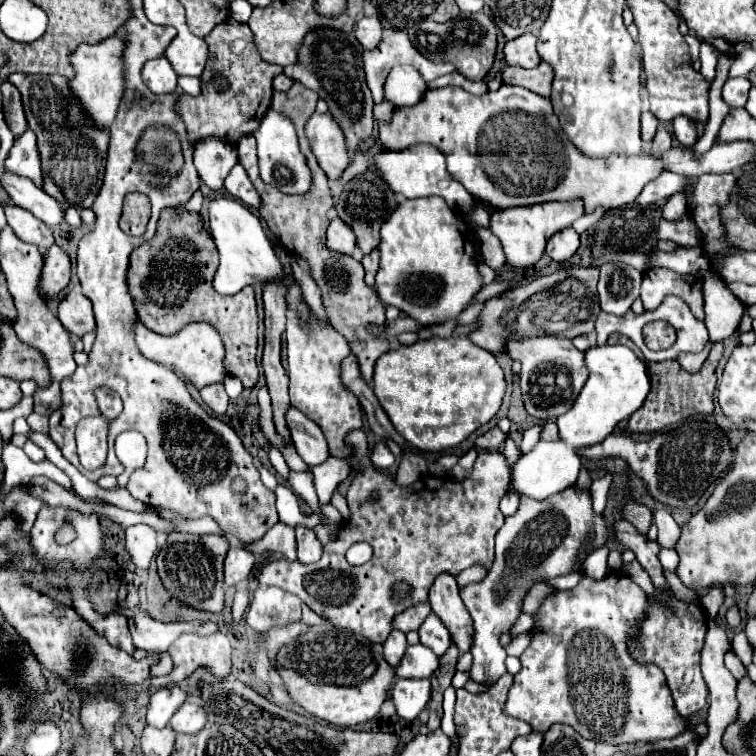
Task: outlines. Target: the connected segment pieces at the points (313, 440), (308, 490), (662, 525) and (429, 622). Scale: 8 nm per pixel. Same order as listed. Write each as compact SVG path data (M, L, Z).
M294 405L288 407L286 419L288 419L288 429L290 429L290 435L292 435L292 443L298 451L298 455L304 459L304 463L308 467L324 463L326 457L328 457L328 445L326 445L326 439L324 439L320 427L314 421L310 421Z
M310 470L305 472L292 471L288 483L290 483L290 487L294 489L294 493L300 495L320 519L324 519L324 513L322 513L322 509L320 509L320 501L318 501L318 495L316 495L312 472Z
M660 507L654 513L654 525L658 527L658 543L660 547L674 547L678 537L680 537L680 527L674 521L674 517L670 515L668 507Z
M430 613L426 617L418 633L420 633L420 643L430 647L436 655L442 655L450 647L450 633L444 627L444 623L440 623L440 617L436 617L436 613Z

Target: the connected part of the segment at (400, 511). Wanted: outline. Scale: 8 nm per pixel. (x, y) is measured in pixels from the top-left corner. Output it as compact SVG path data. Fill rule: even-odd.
M362 429L346 435L346 441L352 445L354 455L364 467L364 471L352 481L346 497L352 509L352 529L342 529L334 541L326 543L324 555L318 563L302 565L286 559L270 561L260 571L258 581L260 585L274 585L298 595L314 613L330 619L336 627L352 629L354 633L368 637L372 643L384 643L392 631L392 617L410 605L426 601L428 589L440 573L458 575L474 563L482 563L490 569L494 561L494 535L504 523L498 501L510 491L512 467L504 453L480 451L472 475L464 481L426 475L410 487L398 487L394 477L382 475L368 461L368 443ZM372 491L380 493L376 503L368 501ZM356 541L370 541L374 549L374 557L360 567L348 565L344 557L346 549ZM396 583L408 583L410 595L396 599Z

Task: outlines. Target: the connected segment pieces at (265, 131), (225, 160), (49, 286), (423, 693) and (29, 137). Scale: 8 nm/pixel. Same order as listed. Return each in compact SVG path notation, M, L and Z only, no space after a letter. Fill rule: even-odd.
M268 111L262 119L262 125L254 131L258 141L258 165L260 177L266 185L280 189L282 193L306 193L310 189L310 169L306 165L306 157L298 149L298 137L292 121L276 111Z
M202 139L196 143L194 165L202 183L214 191L220 191L224 177L236 165L236 157L238 149L228 147L228 143L220 143L220 139Z
M52 245L52 249L48 249L48 253L44 256L40 291L44 291L46 297L52 297L62 287L68 285L68 279L70 279L70 259L58 245Z
M398 679L390 689L390 699L402 719L414 721L430 701L430 679Z
M30 129L24 135L16 137L8 159L4 161L4 167L12 173L32 179L36 183L36 187L42 189L44 173L40 167L40 151L36 147L36 135L32 135Z

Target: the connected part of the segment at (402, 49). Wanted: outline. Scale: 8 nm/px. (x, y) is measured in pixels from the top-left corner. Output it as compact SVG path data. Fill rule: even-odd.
M386 31L382 41L374 49L364 51L366 83L374 103L382 101L384 79L388 71L398 63L414 65L424 75L426 81L432 81L444 73L456 71L452 63L434 63L434 61L428 61L424 55L420 55L404 31Z

